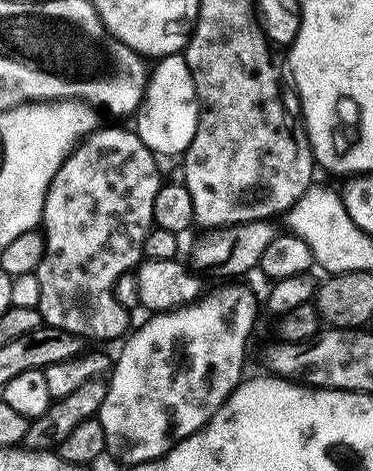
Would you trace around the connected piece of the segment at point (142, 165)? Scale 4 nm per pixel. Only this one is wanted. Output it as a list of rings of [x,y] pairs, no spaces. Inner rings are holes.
[[[98,129],[94,134],[88,135],[72,151],[70,157],[66,159],[59,166],[59,171],[55,173],[53,180],[51,181],[51,187],[47,189],[47,196],[45,198],[45,204],[43,205],[43,216],[41,219],[41,228],[45,233],[45,241],[47,244],[47,251],[43,253],[43,258],[39,261],[38,268],[35,269],[35,275],[37,280],[41,284],[41,300],[37,307],[39,315],[43,318],[44,323],[49,326],[55,326],[57,329],[63,329],[69,334],[78,334],[80,338],[84,340],[90,340],[90,338],[100,338],[101,341],[107,342],[110,338],[122,339],[124,335],[128,333],[127,330],[127,316],[129,316],[129,310],[123,307],[114,298],[113,288],[115,281],[118,280],[120,274],[128,273],[136,265],[137,259],[141,254],[141,246],[138,241],[135,242],[131,238],[119,238],[115,242],[115,266],[107,266],[104,270],[99,270],[99,266],[95,262],[91,262],[91,258],[87,254],[79,254],[79,249],[82,246],[87,246],[91,242],[91,238],[87,234],[71,234],[74,230],[139,230],[138,232],[146,232],[152,229],[153,226],[153,200],[157,196],[161,185],[161,170],[159,174],[159,166],[157,163],[156,155],[152,153],[152,150],[142,142],[142,140],[136,134],[134,129],[129,130],[102,130]]]

